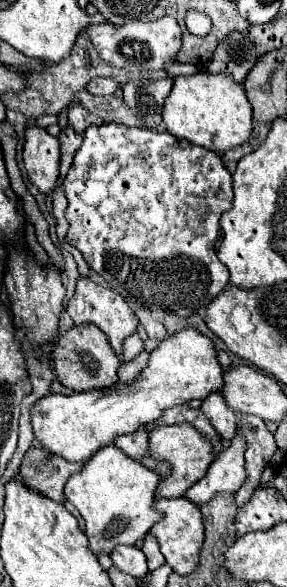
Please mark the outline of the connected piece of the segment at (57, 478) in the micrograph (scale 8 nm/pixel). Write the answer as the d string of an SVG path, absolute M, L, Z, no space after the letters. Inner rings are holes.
M31 446L21 464L19 476L27 488L33 488L33 492L43 494L55 502L63 502L63 486L67 478L73 472L79 472L83 466L85 462L73 464L59 456L47 454L39 446Z

